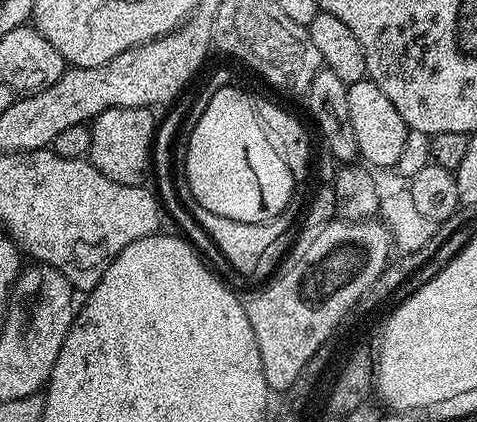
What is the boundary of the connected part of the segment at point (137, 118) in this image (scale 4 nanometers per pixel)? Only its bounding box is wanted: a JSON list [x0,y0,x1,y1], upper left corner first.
[88,107,156,186]

